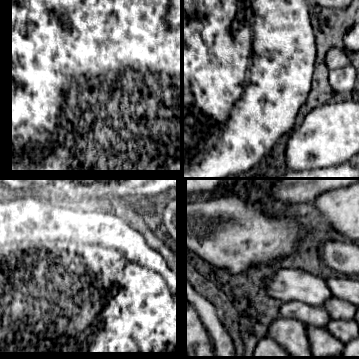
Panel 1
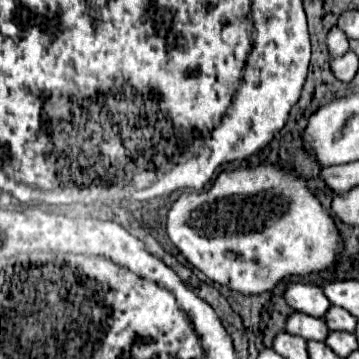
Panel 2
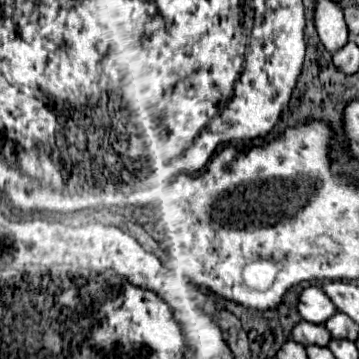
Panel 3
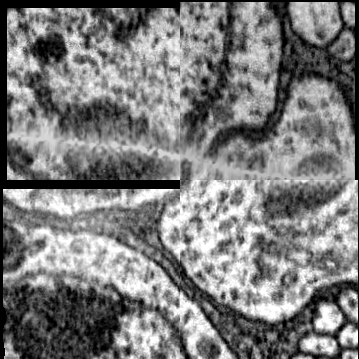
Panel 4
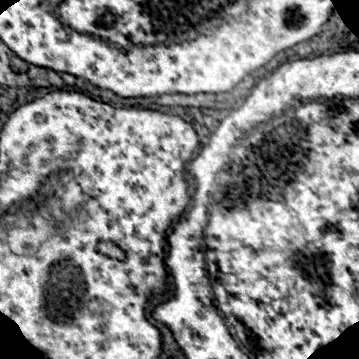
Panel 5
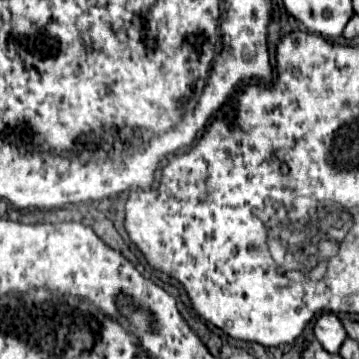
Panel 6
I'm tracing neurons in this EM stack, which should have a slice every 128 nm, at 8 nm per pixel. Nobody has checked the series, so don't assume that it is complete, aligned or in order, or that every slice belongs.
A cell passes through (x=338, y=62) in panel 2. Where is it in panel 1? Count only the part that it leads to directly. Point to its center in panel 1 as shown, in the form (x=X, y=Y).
(x=343, y=81)

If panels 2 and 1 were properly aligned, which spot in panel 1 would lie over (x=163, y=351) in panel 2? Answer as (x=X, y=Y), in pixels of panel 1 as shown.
(x=154, y=337)

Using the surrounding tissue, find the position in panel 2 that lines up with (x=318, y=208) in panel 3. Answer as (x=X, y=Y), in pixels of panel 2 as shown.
(x=321, y=207)

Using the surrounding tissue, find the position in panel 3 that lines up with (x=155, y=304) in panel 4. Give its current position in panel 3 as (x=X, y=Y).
(x=146, y=296)

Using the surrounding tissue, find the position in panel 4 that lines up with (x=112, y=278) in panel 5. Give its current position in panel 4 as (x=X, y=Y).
(x=283, y=144)

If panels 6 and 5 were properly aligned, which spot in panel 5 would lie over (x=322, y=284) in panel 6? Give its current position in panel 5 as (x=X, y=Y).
(x=3, y=183)

